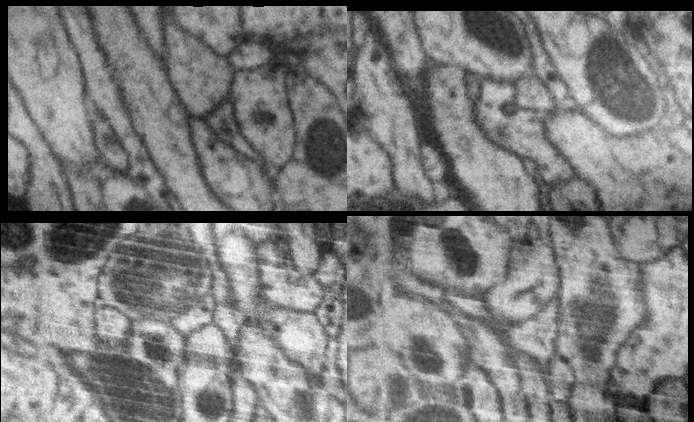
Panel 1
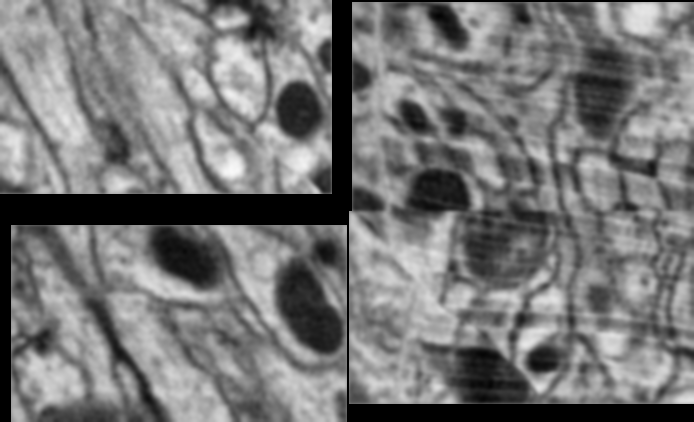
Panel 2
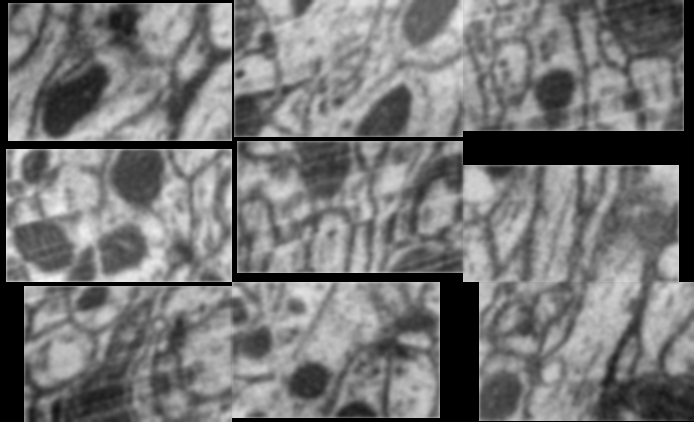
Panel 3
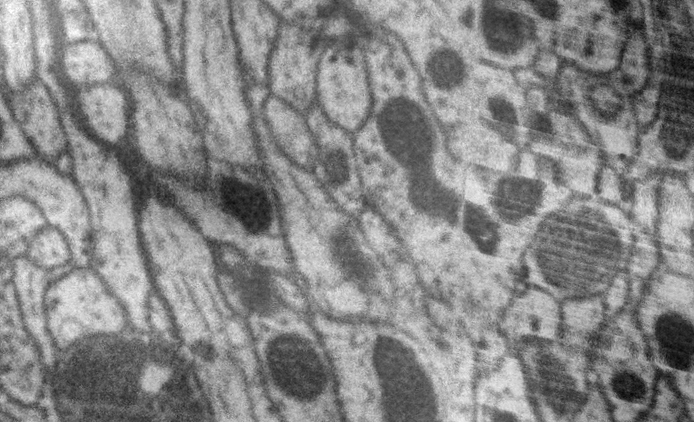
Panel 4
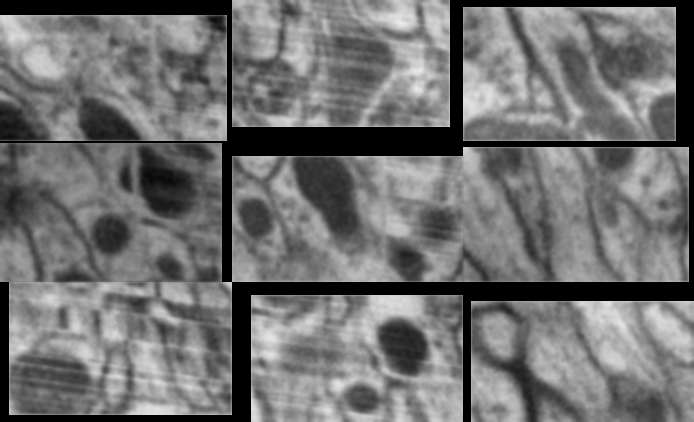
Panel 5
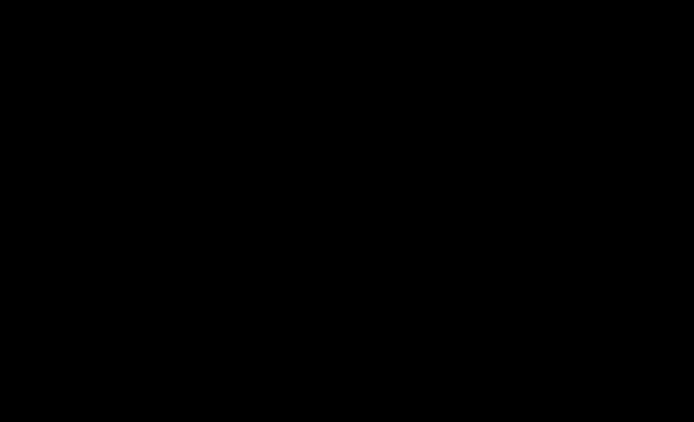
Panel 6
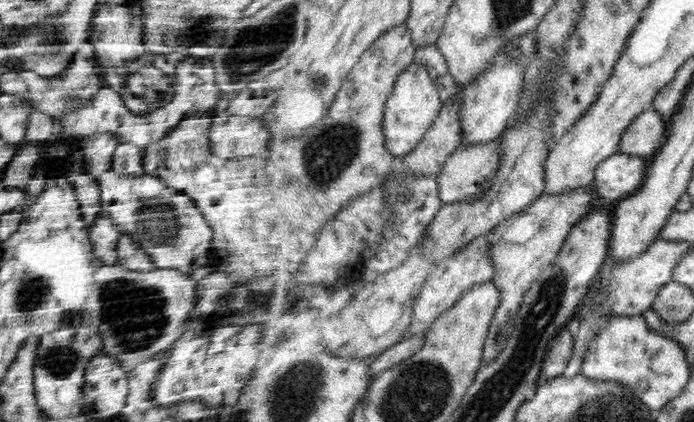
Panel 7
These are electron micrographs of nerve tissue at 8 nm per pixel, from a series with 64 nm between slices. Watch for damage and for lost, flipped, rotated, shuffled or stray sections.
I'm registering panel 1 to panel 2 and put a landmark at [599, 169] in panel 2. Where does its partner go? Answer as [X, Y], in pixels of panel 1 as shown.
[593, 405]

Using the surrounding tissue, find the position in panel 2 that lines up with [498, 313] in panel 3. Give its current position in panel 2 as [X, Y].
[255, 330]

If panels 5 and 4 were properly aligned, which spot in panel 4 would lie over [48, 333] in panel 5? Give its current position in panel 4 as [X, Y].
[583, 195]

